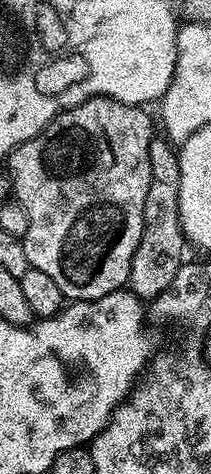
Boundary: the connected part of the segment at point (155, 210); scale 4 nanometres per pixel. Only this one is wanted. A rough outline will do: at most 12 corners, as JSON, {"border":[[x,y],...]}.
{"border":[[149,141],[145,228],[127,288],[158,296],[179,274],[187,241],[177,220],[175,148]]}

